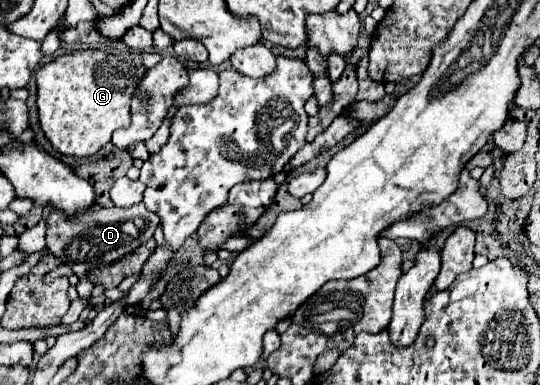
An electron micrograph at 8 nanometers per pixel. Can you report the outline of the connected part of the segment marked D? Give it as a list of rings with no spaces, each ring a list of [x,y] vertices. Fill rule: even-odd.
[[[142,202],[128,208],[112,206],[112,208],[90,210],[90,214],[82,214],[82,218],[74,218],[74,222],[70,222],[66,214],[58,214],[56,210],[46,218],[46,226],[50,230],[50,254],[56,256],[62,264],[70,266],[78,278],[82,278],[86,272],[94,268],[100,268],[100,264],[124,258],[134,248],[148,242],[158,224],[160,224],[158,216],[146,210]],[[134,220],[144,220],[144,228],[140,230],[134,224]]]

